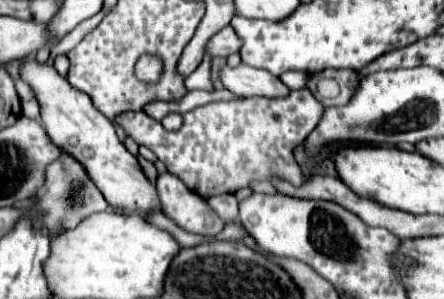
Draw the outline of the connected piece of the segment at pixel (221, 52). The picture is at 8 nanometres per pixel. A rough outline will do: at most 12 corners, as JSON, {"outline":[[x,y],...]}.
{"outline":[[230,25],[206,45],[214,57],[228,57],[242,49],[242,39]]}

